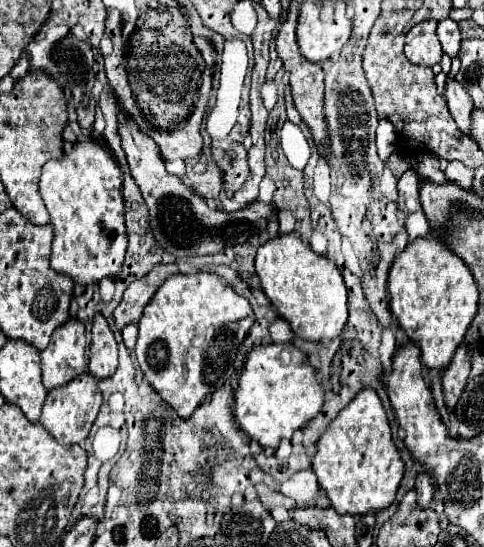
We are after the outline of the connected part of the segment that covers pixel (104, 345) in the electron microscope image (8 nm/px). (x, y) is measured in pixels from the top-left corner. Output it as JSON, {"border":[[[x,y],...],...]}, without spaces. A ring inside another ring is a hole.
{"border":[[[95,313],[91,337],[89,373],[93,373],[97,379],[105,379],[117,369],[117,341],[101,313]]]}

